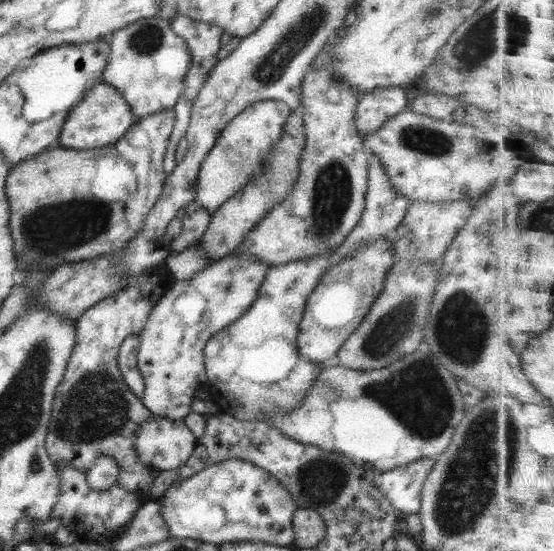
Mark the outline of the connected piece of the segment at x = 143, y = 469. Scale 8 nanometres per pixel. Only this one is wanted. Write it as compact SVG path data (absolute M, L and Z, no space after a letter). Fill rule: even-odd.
M165 266L145 269L125 289L105 297L103 301L93 305L81 315L81 318L76 320L75 349L73 349L63 379L56 387L53 409L51 410L51 421L46 436L45 449L54 465L68 463L68 465L72 465L79 471L86 472L95 463L97 457L105 453L120 465L116 484L139 497L147 497L147 499L151 498L149 489L156 478L157 472L151 470L147 464L144 464L139 459L134 446L134 439L139 426L145 424L147 419L150 418L150 411L123 381L118 368L117 357L119 357L118 350L123 340L129 335L139 335L143 331L153 307L163 297L163 293L169 289L173 281L175 280L172 278L172 274L167 271Z

